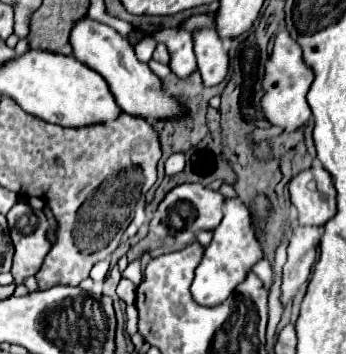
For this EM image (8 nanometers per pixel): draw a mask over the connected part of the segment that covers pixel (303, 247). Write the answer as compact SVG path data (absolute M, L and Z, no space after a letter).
M294 227L294 237L288 247L288 261L282 267L282 283L280 283L280 303L286 307L294 301L302 283L306 283L312 265L316 261L316 249L322 237L322 229L318 227Z

